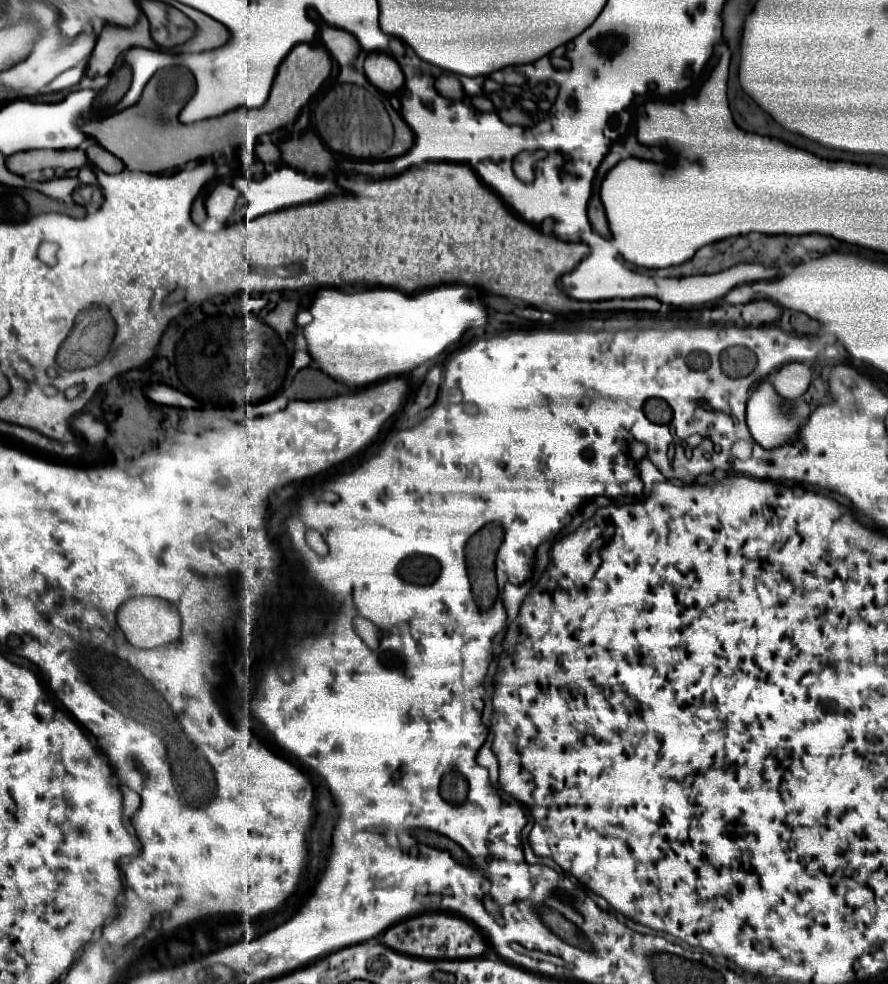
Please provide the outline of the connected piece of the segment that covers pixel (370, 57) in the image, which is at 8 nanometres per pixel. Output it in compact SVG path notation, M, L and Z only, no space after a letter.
M368 53L364 61L364 75L376 89L386 93L394 93L404 85L402 69L386 53Z

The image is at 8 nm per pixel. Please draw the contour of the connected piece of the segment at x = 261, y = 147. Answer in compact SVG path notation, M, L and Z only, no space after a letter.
M258 143L256 145L256 155L258 159L264 163L264 165L274 165L278 167L280 165L280 149L274 145L274 143Z

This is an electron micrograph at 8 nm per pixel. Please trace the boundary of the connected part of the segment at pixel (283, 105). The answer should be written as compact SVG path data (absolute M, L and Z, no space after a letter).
M306 43L296 45L288 53L288 57L282 61L282 65L278 69L278 75L274 79L274 85L272 85L270 97L264 103L264 107L250 111L250 113L254 113L254 143L260 135L272 133L280 127L286 127L286 125L294 123L300 109L322 87L322 83L328 79L330 71L332 71L332 61L330 61L330 55L324 47L312 47L312 45L306 45Z

